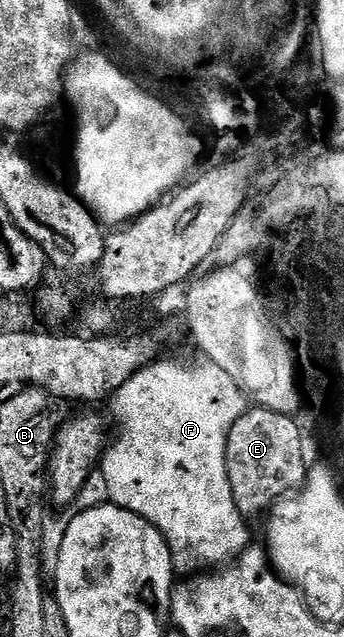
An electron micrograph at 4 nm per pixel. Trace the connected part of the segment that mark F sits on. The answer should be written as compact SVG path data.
M158 359L153 364L141 369L119 391L113 394L111 406L113 405L113 421L117 424L117 438L112 438L111 444L106 448L100 462L99 471L107 479L107 491L109 492L109 501L118 505L121 509L131 511L147 523L151 523L163 535L167 547L173 556L173 567L181 575L197 575L202 571L212 570L214 567L224 566L226 563L234 560L237 554L241 553L251 541L249 538L249 529L246 518L241 516L241 512L235 507L235 499L231 495L231 483L227 475L227 439L235 419L239 419L245 413L247 408L247 398L243 391L235 385L230 375L227 375L222 368L217 367L213 361L200 359L194 365L184 365L181 361L164 361Z

